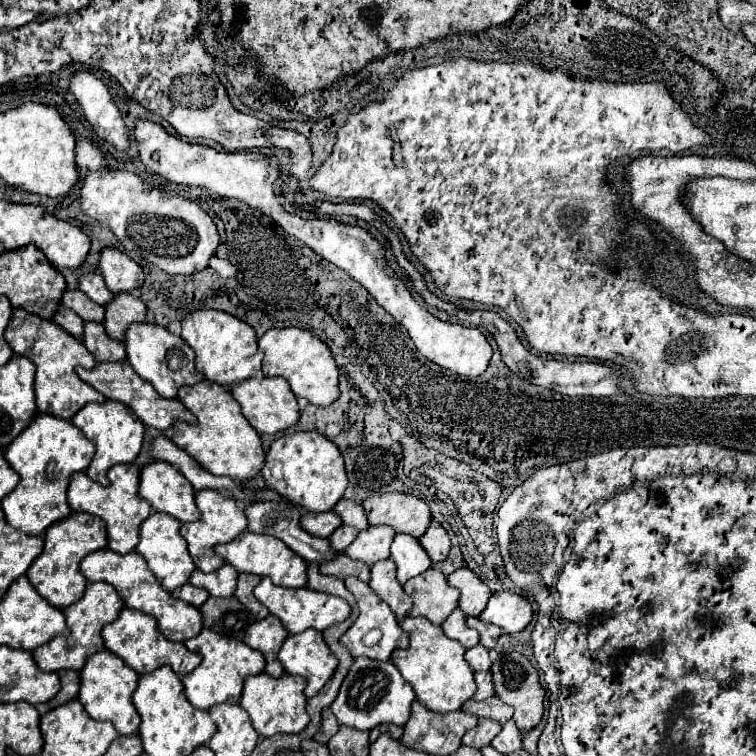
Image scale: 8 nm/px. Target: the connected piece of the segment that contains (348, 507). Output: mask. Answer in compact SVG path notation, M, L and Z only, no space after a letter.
M341 499L341 501L333 507L333 511L341 517L343 523L347 523L347 525L359 529L359 531L363 531L363 529L369 527L367 517L365 517L365 513L363 513L363 507L361 507L359 503L355 503L355 501Z

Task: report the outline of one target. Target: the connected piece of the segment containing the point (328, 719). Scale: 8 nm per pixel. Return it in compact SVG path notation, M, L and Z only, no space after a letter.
M327 707L327 709L323 709L321 717L323 717L323 721L321 721L321 729L317 731L317 735L315 735L313 739L315 739L315 741L319 741L319 743L327 743L327 741L337 733L339 723L337 723L337 719L335 719L335 715L331 713L331 709L329 709L329 707Z

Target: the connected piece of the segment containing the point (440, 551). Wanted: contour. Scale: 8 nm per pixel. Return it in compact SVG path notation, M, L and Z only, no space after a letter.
M431 519L427 531L423 537L419 537L419 543L423 545L423 549L427 551L427 555L431 557L431 561L443 561L449 555L449 535L447 531L441 527L441 523L437 523L435 519Z

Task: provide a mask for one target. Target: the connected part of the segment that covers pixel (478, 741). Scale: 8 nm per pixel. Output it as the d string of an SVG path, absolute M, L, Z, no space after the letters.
M481 719L475 729L469 729L467 735L463 735L463 745L481 749L493 741L493 737L501 731L501 723L493 719Z

